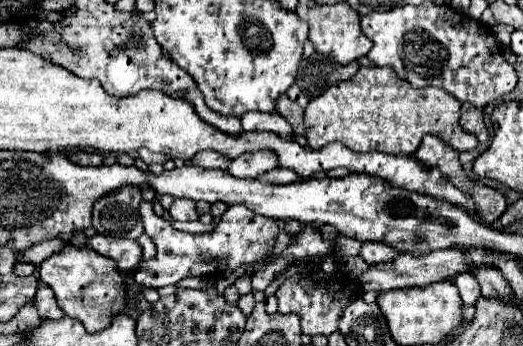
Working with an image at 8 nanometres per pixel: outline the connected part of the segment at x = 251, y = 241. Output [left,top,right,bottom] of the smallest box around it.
[134,203,280,287]

